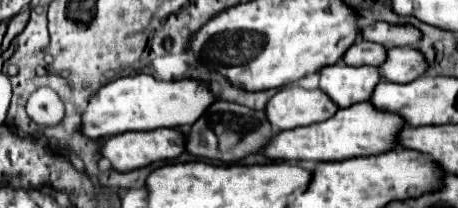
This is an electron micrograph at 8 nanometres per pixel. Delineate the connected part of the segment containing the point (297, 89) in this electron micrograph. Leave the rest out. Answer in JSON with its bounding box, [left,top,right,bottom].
[267,84,339,130]

